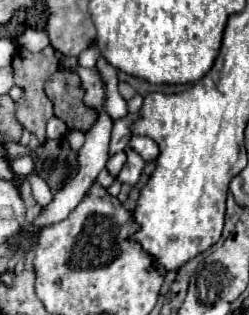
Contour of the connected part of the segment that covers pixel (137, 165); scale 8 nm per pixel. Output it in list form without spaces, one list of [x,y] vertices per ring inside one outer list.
[[[126,149],[126,153],[128,153],[128,161],[122,167],[122,171],[118,175],[118,181],[126,183],[126,185],[136,185],[138,179],[140,179],[140,173],[144,169],[144,159],[132,149]]]

